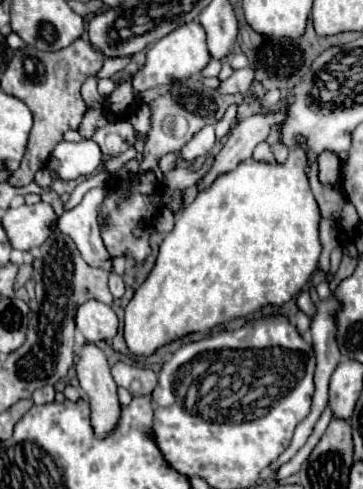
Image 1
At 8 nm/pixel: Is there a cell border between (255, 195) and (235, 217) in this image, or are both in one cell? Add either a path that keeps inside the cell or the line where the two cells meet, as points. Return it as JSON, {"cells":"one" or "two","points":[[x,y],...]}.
{"cells":"one","points":[[245,208]]}

